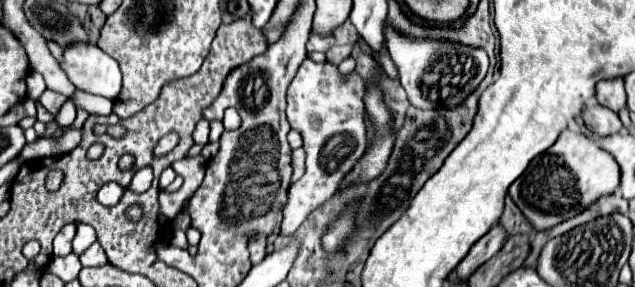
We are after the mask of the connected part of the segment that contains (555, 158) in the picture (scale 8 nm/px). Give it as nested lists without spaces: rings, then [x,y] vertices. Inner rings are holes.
[[[563,130],[557,142],[545,154],[533,158],[525,174],[513,182],[509,196],[537,230],[547,230],[565,218],[573,218],[573,214],[579,214],[597,198],[613,194],[617,186],[619,164],[585,134]]]

